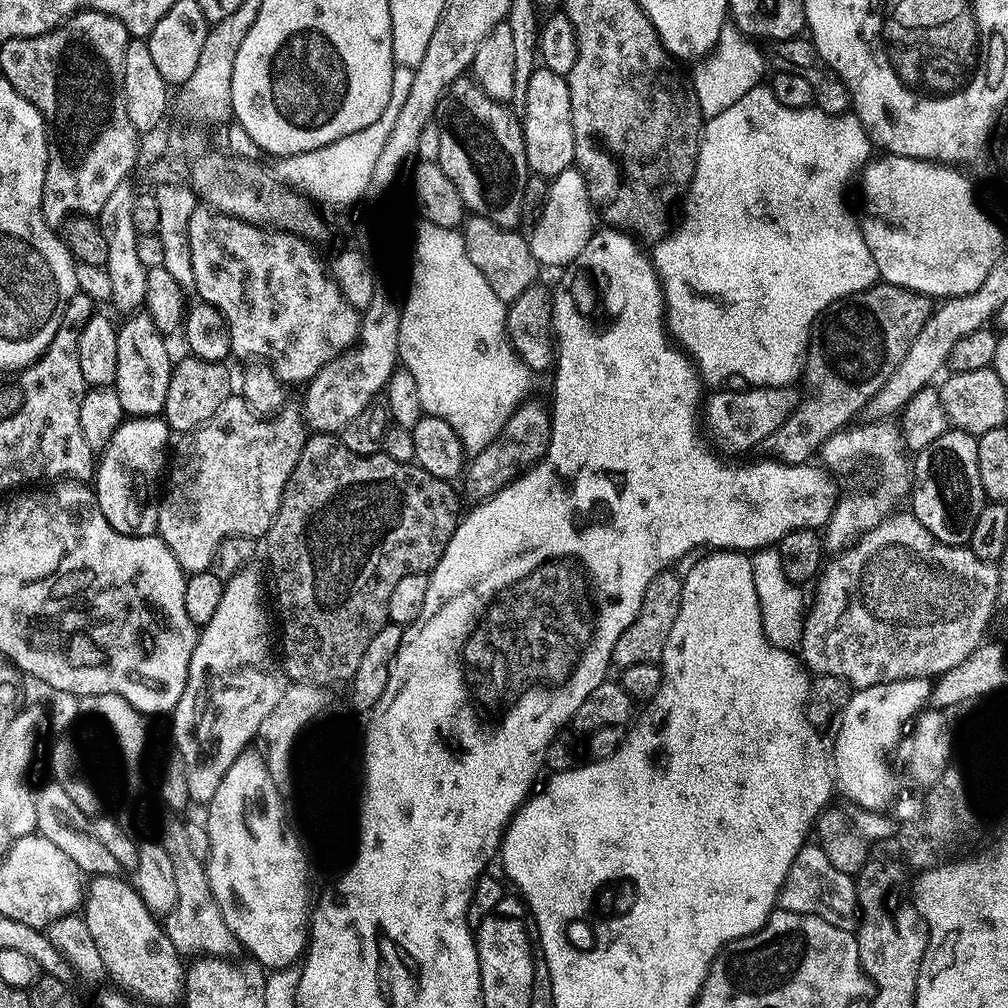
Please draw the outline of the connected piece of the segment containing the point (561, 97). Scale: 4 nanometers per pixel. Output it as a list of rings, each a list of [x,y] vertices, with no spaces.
[[[543,66],[535,69],[527,87],[522,135],[529,173],[551,178],[562,174],[562,170],[573,167],[576,158],[574,154],[574,122],[570,106],[570,90],[565,77],[554,74]]]

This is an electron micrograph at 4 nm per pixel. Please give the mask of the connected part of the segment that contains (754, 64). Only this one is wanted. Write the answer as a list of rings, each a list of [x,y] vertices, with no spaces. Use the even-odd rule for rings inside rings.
[[[725,23],[716,47],[695,67],[697,70],[692,80],[690,76],[690,88],[700,107],[701,117],[722,114],[722,110],[734,106],[734,102],[738,102],[742,94],[750,94],[750,90],[761,87],[764,56],[755,47],[759,48],[751,39],[744,37],[735,24]]]

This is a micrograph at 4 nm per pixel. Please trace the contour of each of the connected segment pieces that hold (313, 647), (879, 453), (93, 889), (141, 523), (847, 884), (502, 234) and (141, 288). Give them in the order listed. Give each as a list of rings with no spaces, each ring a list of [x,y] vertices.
[[[312,434],[312,435],[309,435],[309,436],[308,436],[308,437],[307,437],[307,439],[305,439],[305,441],[304,441],[304,445],[303,445],[303,446],[302,446],[302,454],[301,454],[301,455],[300,455],[300,457],[299,457],[299,458],[298,458],[298,462],[297,462],[297,463],[296,463],[296,465],[295,465],[295,466],[294,466],[294,470],[293,470],[293,471],[292,471],[292,473],[291,473],[291,474],[290,474],[290,478],[289,478],[289,479],[288,479],[288,481],[287,481],[287,482],[286,482],[286,486],[285,486],[285,487],[284,487],[284,489],[283,489],[283,490],[282,490],[282,502],[281,502],[281,503],[280,503],[280,505],[279,505],[279,506],[278,506],[278,514],[277,514],[277,515],[276,515],[276,517],[275,517],[275,518],[274,518],[274,522],[273,522],[273,523],[272,523],[272,525],[271,525],[271,526],[270,526],[270,530],[269,530],[269,531],[268,531],[268,532],[267,532],[267,533],[266,533],[266,535],[264,535],[264,537],[262,537],[262,556],[265,556],[265,558],[266,558],[266,559],[268,559],[268,568],[269,568],[269,570],[270,570],[270,571],[272,571],[272,588],[273,588],[273,590],[274,590],[274,591],[276,591],[276,608],[277,608],[277,610],[278,610],[278,611],[280,611],[280,620],[281,620],[281,624],[280,624],[280,628],[281,628],[281,630],[282,630],[282,631],[284,631],[284,660],[283,660],[283,656],[282,656],[282,667],[283,667],[283,669],[284,669],[284,671],[285,671],[285,673],[286,673],[286,675],[287,675],[287,677],[288,677],[288,679],[289,679],[289,681],[292,681],[292,682],[295,682],[295,683],[297,683],[297,684],[307,684],[307,685],[309,685],[309,686],[325,686],[325,685],[324,685],[324,684],[336,684],[336,683],[338,683],[338,682],[339,682],[339,680],[345,680],[345,682],[348,682],[348,681],[351,681],[351,680],[352,680],[352,679],[353,679],[353,677],[355,677],[355,675],[356,675],[356,671],[357,671],[357,670],[358,670],[358,666],[359,666],[359,665],[360,665],[360,663],[361,663],[361,662],[362,662],[362,658],[363,658],[363,657],[364,657],[364,655],[366,655],[366,646],[370,646],[370,642],[371,642],[371,641],[372,641],[372,639],[373,639],[373,638],[374,638],[374,634],[378,634],[378,630],[382,630],[382,629],[383,629],[383,628],[385,628],[385,627],[386,627],[386,625],[387,625],[387,624],[388,624],[388,623],[389,623],[389,619],[388,619],[388,603],[389,603],[389,602],[390,602],[390,594],[391,594],[391,592],[392,592],[392,591],[394,591],[394,586],[395,586],[395,584],[396,584],[396,583],[397,583],[397,582],[398,582],[398,581],[400,581],[400,579],[402,579],[402,578],[406,578],[406,574],[418,574],[418,573],[419,573],[419,572],[423,572],[423,573],[425,573],[425,574],[428,574],[428,573],[431,573],[431,571],[432,571],[432,569],[433,569],[433,568],[435,568],[435,567],[436,567],[436,564],[437,564],[437,562],[439,562],[439,561],[440,561],[440,560],[441,560],[441,559],[442,559],[442,557],[444,557],[444,551],[445,551],[445,550],[446,550],[446,546],[447,546],[447,545],[448,545],[448,544],[449,544],[449,542],[450,542],[450,538],[451,538],[451,537],[452,537],[452,535],[453,535],[453,534],[454,534],[454,530],[455,530],[455,529],[456,529],[456,527],[457,527],[457,526],[459,526],[459,525],[460,525],[460,522],[461,522],[461,519],[462,519],[462,511],[461,511],[461,512],[460,512],[460,500],[461,500],[461,497],[460,497],[460,496],[459,496],[459,495],[458,495],[458,492],[457,492],[457,496],[458,496],[458,497],[456,497],[456,492],[455,492],[455,490],[454,490],[454,489],[452,489],[452,487],[453,487],[453,485],[452,485],[452,484],[451,484],[451,483],[449,483],[449,481],[446,481],[446,480],[443,480],[443,479],[442,479],[442,478],[434,478],[434,477],[433,477],[433,476],[432,476],[432,475],[430,475],[430,473],[429,473],[429,472],[427,472],[427,471],[426,471],[426,469],[424,469],[424,468],[422,468],[422,467],[419,467],[419,466],[417,466],[417,465],[416,465],[416,464],[415,464],[415,463],[409,463],[409,464],[403,464],[403,463],[402,463],[402,462],[398,462],[398,461],[395,461],[395,460],[394,460],[394,458],[392,458],[392,457],[390,457],[390,456],[388,456],[388,455],[385,455],[385,454],[377,454],[377,455],[372,455],[372,456],[363,456],[363,455],[362,455],[362,454],[356,454],[356,453],[355,453],[355,452],[354,452],[354,451],[353,451],[353,450],[350,450],[350,449],[348,449],[348,448],[347,448],[347,446],[345,446],[345,444],[344,444],[344,443],[343,443],[343,441],[342,441],[342,440],[341,440],[341,439],[340,439],[340,438],[337,438],[337,437],[336,437],[336,436],[335,436],[335,435],[332,435],[332,434]]]
[[[872,418],[869,424],[853,423],[851,426],[841,428],[820,447],[818,460],[830,473],[838,495],[832,505],[832,513],[827,524],[822,529],[822,543],[829,553],[839,554],[845,549],[852,547],[856,541],[876,526],[883,523],[897,511],[900,503],[909,499],[912,491],[912,478],[914,475],[914,464],[910,459],[908,445],[904,443],[904,433],[901,425],[896,424],[892,418]]]
[[[94,876],[87,881],[86,895],[82,901],[82,915],[86,926],[90,926],[90,935],[98,942],[98,954],[102,954],[104,972],[112,975],[111,980],[121,989],[135,994],[146,1002],[151,1000],[172,1000],[181,995],[182,981],[186,975],[182,958],[174,950],[174,942],[164,933],[164,925],[142,902],[140,893],[131,883],[115,876]]]
[[[134,416],[126,418],[120,423],[118,428],[114,430],[110,442],[99,453],[98,463],[94,468],[96,506],[106,518],[108,525],[114,530],[127,536],[157,535],[156,527],[158,526],[158,510],[160,509],[158,489],[161,487],[162,477],[166,472],[166,453],[170,448],[168,436],[170,436],[170,429],[167,422],[160,416]]]
[[[809,842],[798,854],[784,885],[780,888],[779,907],[786,912],[801,912],[811,916],[821,916],[834,926],[855,929],[858,924],[852,915],[857,915],[856,882],[849,873],[838,870],[834,862],[820,849],[819,843]]]
[[[475,214],[469,215],[465,219],[462,231],[466,254],[470,258],[470,262],[474,262],[474,266],[478,266],[478,270],[482,270],[482,278],[486,278],[486,282],[490,282],[490,290],[494,290],[494,294],[498,294],[500,300],[510,302],[514,298],[518,298],[518,294],[522,294],[522,290],[537,283],[538,265],[527,235],[519,236],[521,234],[519,231],[503,228]]]
[[[125,182],[114,186],[114,191],[111,192],[110,198],[106,198],[106,206],[102,206],[98,217],[99,226],[106,233],[110,246],[107,271],[113,290],[111,303],[117,304],[124,314],[132,314],[145,307],[146,274],[148,273],[148,269],[142,266],[138,254],[141,235],[134,226],[134,206],[138,192],[130,185],[131,183]]]

